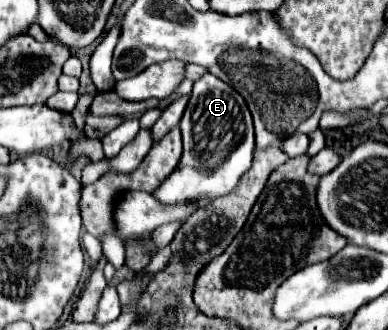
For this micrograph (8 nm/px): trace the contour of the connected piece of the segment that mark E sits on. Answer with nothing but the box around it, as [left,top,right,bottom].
[154,74,254,204]

